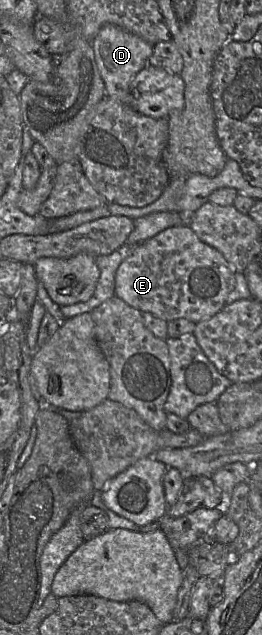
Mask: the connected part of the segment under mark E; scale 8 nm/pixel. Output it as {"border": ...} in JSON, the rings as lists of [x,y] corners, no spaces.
{"border":[[[184,223],[161,231],[151,239],[134,246],[130,252],[125,255],[115,274],[115,295],[141,312],[149,312],[167,322],[174,319],[185,318],[197,323],[212,317],[227,304],[227,297],[234,289],[236,283],[235,272],[236,271],[233,269],[233,267],[226,261],[224,256],[217,249],[201,241],[191,227]]]}

